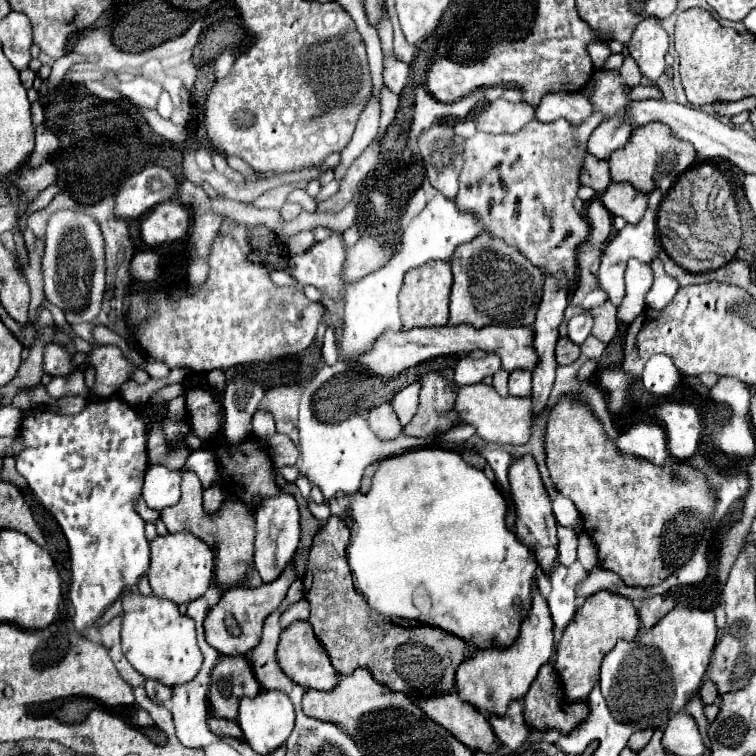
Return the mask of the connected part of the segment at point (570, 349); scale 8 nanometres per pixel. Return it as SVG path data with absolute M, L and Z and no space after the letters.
M560 338L556 344L556 362L560 366L568 366L574 364L580 356L580 346L572 344L568 338Z

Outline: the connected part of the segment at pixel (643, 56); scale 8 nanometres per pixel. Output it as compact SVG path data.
M648 16L646 20L642 20L636 26L634 36L626 44L626 48L638 62L642 74L650 80L658 80L666 70L664 56L668 54L668 32L662 28L658 18Z

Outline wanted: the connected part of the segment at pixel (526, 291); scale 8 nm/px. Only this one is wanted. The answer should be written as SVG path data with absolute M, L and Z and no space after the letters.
M486 232L472 242L460 244L450 258L454 282L450 292L450 320L448 324L472 324L474 328L504 324L504 326L532 326L536 310L542 300L544 274L528 262L514 244L504 244L502 238L492 238Z

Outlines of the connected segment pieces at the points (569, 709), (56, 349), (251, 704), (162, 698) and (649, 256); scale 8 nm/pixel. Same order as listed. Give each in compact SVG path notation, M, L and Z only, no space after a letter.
M548 662L540 668L536 680L532 682L528 694L524 696L524 720L532 728L556 728L560 732L570 732L572 726L582 722L588 714L586 702L564 702L564 690L554 666Z
M46 344L44 346L44 372L50 376L66 376L72 370L70 354L58 346L58 344Z
M262 690L254 698L242 698L240 700L236 722L242 728L244 738L246 738L248 746L254 748L254 752L270 754L278 746L282 746L292 732L292 728L294 728L294 706L292 706L292 700L286 696L286 692L282 692L282 690Z
M146 680L144 688L146 688L148 696L150 696L154 702L164 704L164 702L168 700L168 686L164 686L162 682L158 682L158 680Z
M646 210L644 218L638 224L626 224L606 246L604 252L600 256L600 268L596 272L596 280L600 284L600 288L610 296L610 298L618 298L620 294L624 294L624 272L626 272L626 264L630 258L634 256L642 256L642 260L654 260L658 256L660 246L656 244L656 214L654 210Z

